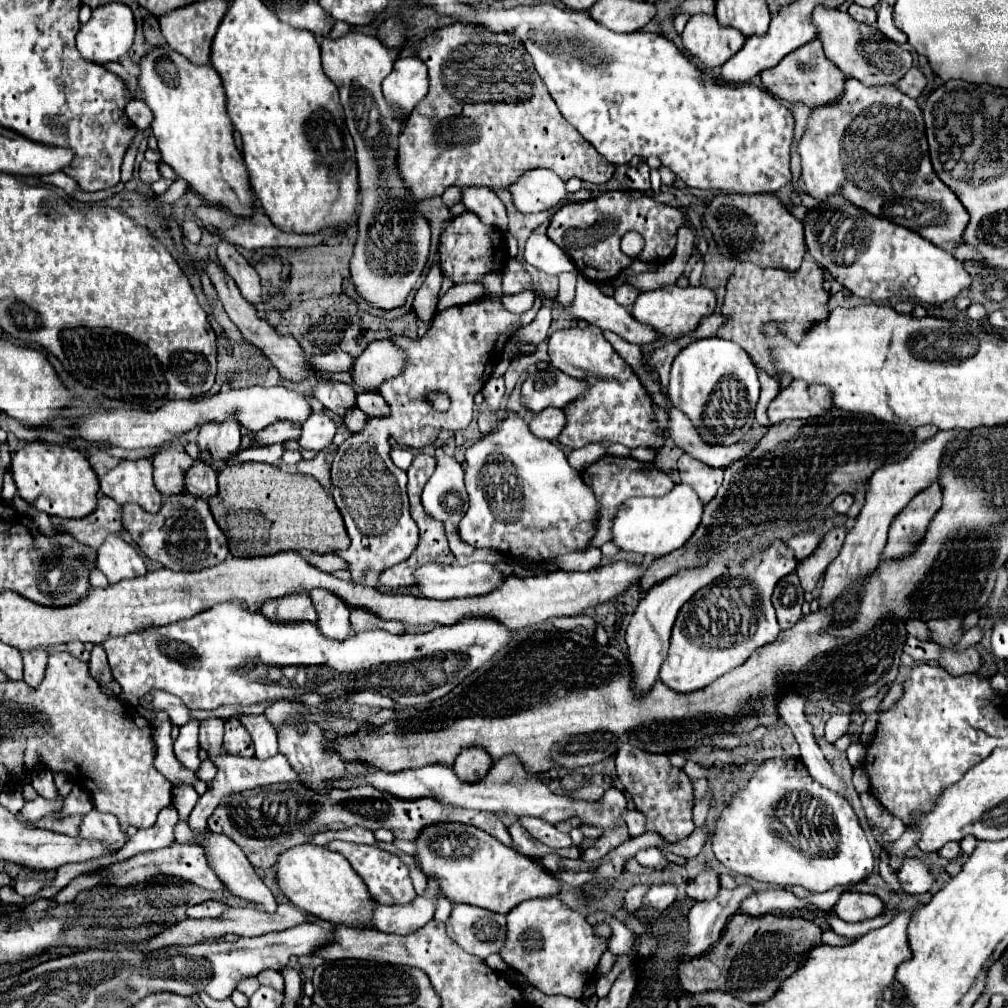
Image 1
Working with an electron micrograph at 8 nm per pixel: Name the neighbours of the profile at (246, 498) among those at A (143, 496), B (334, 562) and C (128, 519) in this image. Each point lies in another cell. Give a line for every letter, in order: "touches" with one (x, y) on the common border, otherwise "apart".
A: apart
B: touches (316, 552)
C: touches (218, 526)

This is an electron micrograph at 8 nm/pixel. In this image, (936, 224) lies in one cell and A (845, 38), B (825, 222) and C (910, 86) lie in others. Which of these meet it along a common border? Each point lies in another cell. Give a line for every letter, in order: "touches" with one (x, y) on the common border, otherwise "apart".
A: touches (868, 84)
B: touches (887, 220)
C: touches (904, 94)

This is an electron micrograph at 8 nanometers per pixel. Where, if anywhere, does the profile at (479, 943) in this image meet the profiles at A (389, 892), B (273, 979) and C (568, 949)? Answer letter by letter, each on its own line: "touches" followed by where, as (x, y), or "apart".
A: apart
B: apart
C: touches (506, 934)

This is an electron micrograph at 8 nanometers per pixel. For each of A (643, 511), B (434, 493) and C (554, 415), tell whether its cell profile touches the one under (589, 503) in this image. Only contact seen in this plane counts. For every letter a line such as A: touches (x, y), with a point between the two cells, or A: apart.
A: apart
B: touches (466, 493)
C: touches (540, 436)

